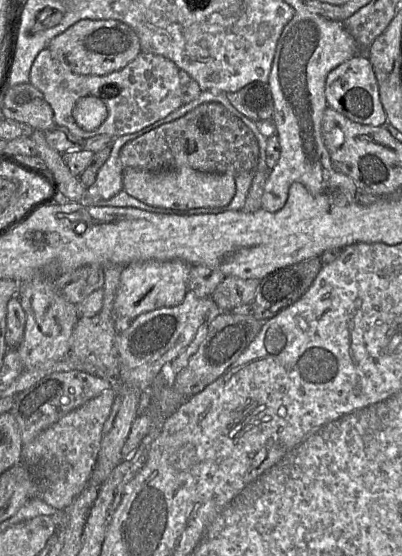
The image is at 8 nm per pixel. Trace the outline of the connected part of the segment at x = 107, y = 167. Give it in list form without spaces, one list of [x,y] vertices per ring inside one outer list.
[[[167,117],[132,134],[118,136],[112,139],[111,153],[107,161],[98,171],[96,177],[96,188],[102,199],[108,200],[123,189],[123,167],[120,162],[120,151],[122,147],[131,140],[159,127]]]

